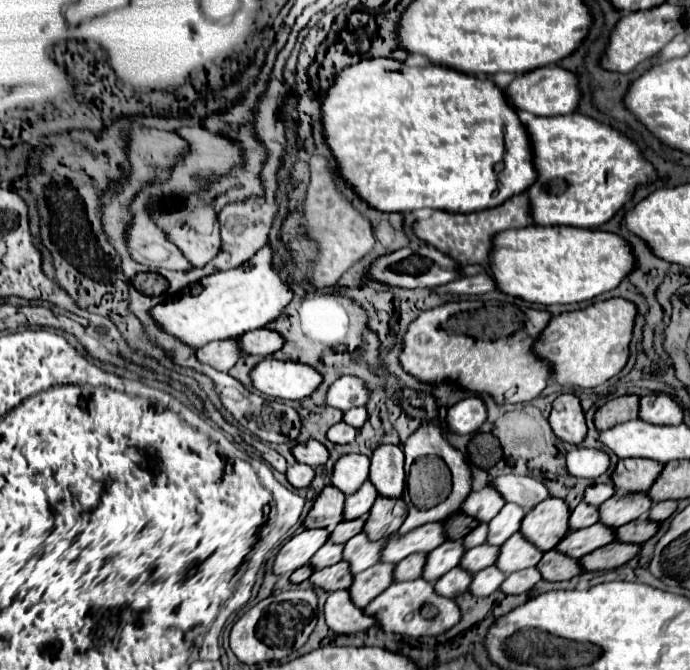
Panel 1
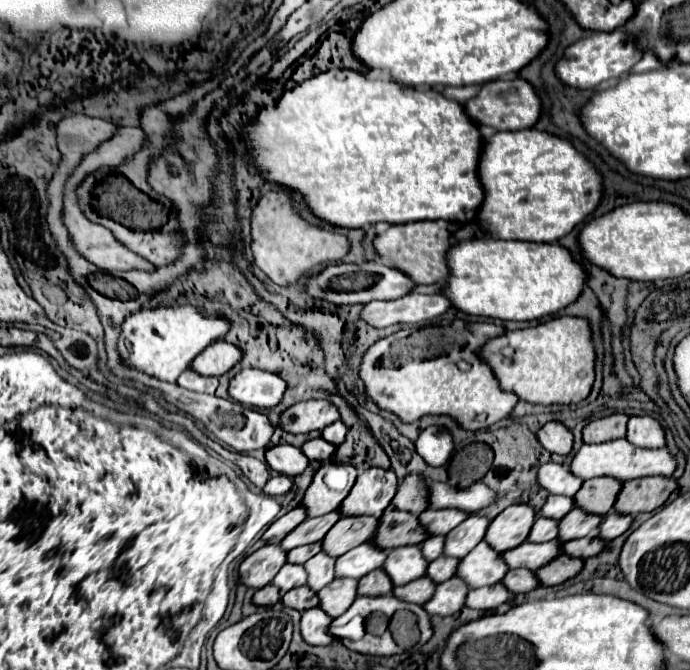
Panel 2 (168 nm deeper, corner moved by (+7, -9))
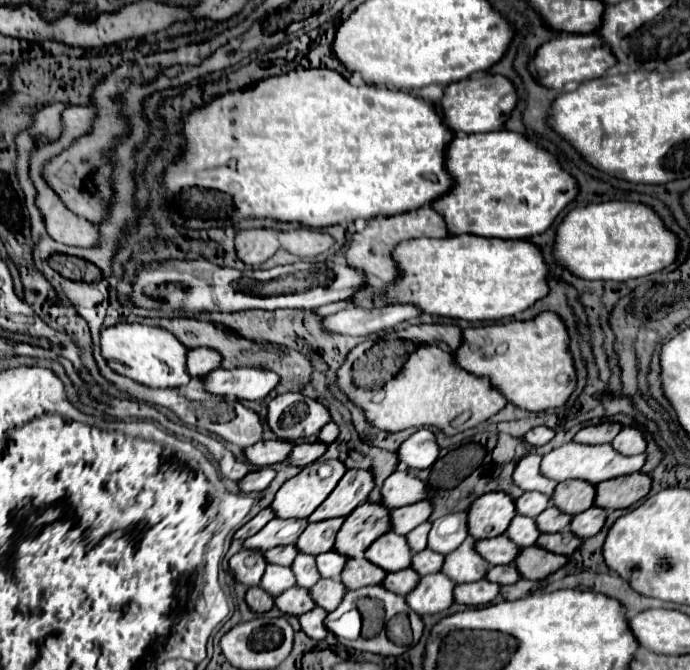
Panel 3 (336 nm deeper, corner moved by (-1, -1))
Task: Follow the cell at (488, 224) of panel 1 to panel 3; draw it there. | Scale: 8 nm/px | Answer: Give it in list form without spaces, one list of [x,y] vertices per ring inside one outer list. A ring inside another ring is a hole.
[[[420,207],[420,209],[412,209],[408,213],[398,213],[398,215],[388,215],[384,219],[374,217],[370,219],[364,231],[352,235],[350,247],[346,251],[346,265],[362,271],[370,278],[369,285],[376,291],[380,291],[396,279],[396,263],[392,261],[390,253],[400,241],[416,239],[416,237],[440,237],[442,239],[446,235],[448,231],[446,231],[444,219],[436,215],[436,211],[432,211],[430,207]]]

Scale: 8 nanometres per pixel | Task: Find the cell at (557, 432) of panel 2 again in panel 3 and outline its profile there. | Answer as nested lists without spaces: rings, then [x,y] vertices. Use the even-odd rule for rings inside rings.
[[[534,427],[534,429],[530,429],[530,431],[522,437],[522,441],[528,443],[528,445],[532,445],[532,447],[540,447],[540,445],[548,443],[552,437],[554,437],[554,429]]]

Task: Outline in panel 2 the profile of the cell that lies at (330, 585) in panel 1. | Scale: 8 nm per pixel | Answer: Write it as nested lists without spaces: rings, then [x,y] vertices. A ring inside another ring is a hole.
[[[302,585],[302,587],[296,587],[296,589],[290,589],[282,595],[282,603],[292,607],[292,609],[298,609],[298,611],[306,611],[310,607],[318,607],[320,605],[320,599],[318,599],[318,593],[314,589],[310,589],[308,585]]]

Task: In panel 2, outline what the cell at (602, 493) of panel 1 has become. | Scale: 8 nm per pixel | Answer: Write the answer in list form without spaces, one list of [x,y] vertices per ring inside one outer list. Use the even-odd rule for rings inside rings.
[[[552,495],[548,497],[544,509],[538,513],[538,515],[544,515],[544,517],[558,517],[558,519],[564,519],[572,509],[576,507],[576,499],[574,497],[560,497],[560,495]]]

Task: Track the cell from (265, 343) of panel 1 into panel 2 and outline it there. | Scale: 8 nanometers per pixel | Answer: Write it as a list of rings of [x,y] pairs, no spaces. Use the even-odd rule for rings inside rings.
[[[220,341],[216,345],[210,345],[192,361],[192,369],[198,371],[200,375],[224,375],[228,373],[236,363],[240,363],[244,357],[244,351],[228,341]]]

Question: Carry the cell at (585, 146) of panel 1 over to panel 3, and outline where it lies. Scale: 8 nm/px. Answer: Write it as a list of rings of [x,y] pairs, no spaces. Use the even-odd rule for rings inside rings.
[[[494,131],[482,135],[460,133],[448,143],[444,167],[452,177],[452,187],[446,195],[432,201],[430,207],[444,217],[450,235],[476,233],[482,237],[498,237],[498,239],[528,239],[532,235],[544,233],[554,223],[558,213],[578,195],[576,181],[560,167],[556,157],[552,157],[546,149],[538,147],[534,141],[522,137],[520,133],[510,131]]]

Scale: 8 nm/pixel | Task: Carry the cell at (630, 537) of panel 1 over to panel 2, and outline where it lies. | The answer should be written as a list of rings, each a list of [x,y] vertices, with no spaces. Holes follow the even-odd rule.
[[[582,537],[576,541],[568,541],[564,543],[564,553],[570,557],[580,557],[580,559],[588,559],[588,557],[596,557],[598,553],[602,553],[606,549],[606,541],[600,537]]]

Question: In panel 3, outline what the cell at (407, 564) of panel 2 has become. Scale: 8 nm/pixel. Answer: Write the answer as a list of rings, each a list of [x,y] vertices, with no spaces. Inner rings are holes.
[[[384,533],[380,535],[364,553],[364,557],[382,567],[384,571],[392,573],[392,571],[400,571],[400,569],[406,569],[408,567],[408,561],[410,561],[410,549],[408,549],[408,543],[404,541],[402,535],[396,535],[396,533]]]

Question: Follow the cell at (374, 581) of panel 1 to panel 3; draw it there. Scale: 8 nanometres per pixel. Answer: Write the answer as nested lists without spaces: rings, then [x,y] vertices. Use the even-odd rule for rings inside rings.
[[[320,579],[314,587],[310,587],[310,597],[318,607],[326,611],[334,611],[340,605],[344,593],[344,585],[340,585],[340,581],[336,579]]]

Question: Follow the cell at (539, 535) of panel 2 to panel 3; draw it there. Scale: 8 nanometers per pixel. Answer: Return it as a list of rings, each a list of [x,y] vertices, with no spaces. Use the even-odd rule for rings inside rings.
[[[516,515],[516,517],[510,521],[510,525],[508,525],[508,529],[504,531],[504,535],[506,535],[510,541],[514,541],[518,547],[528,547],[528,545],[534,545],[534,543],[536,543],[536,537],[540,535],[540,531],[536,529],[534,519]]]

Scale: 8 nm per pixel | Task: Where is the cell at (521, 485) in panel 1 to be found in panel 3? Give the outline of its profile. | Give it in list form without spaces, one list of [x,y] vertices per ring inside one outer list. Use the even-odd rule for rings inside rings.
[[[400,469],[386,477],[386,481],[380,487],[380,493],[382,493],[380,505],[388,509],[418,503],[432,495],[432,491],[428,489],[428,485],[424,485],[422,479],[416,479],[408,471],[400,471]]]

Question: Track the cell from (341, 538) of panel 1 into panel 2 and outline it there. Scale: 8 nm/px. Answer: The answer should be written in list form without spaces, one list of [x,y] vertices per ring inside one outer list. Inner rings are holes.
[[[310,543],[310,545],[302,545],[302,547],[296,547],[292,551],[288,551],[288,561],[290,563],[306,563],[310,557],[318,555],[322,551],[322,543]]]

